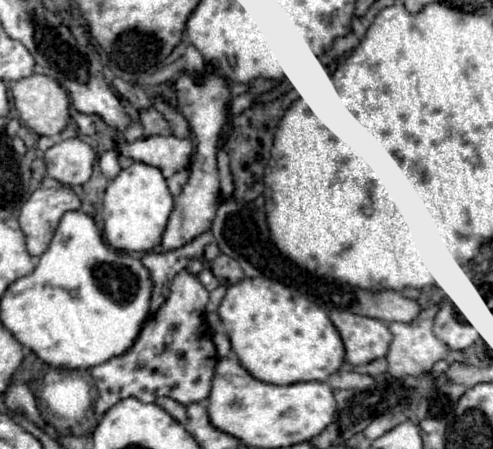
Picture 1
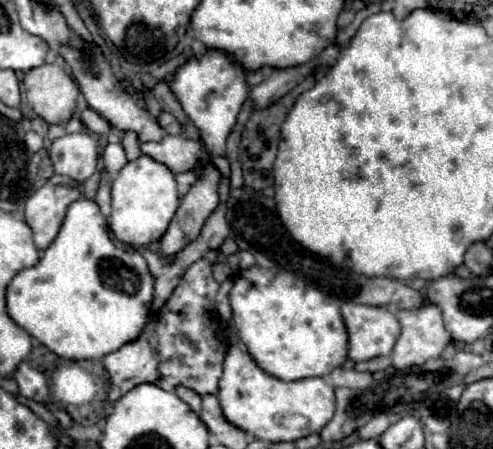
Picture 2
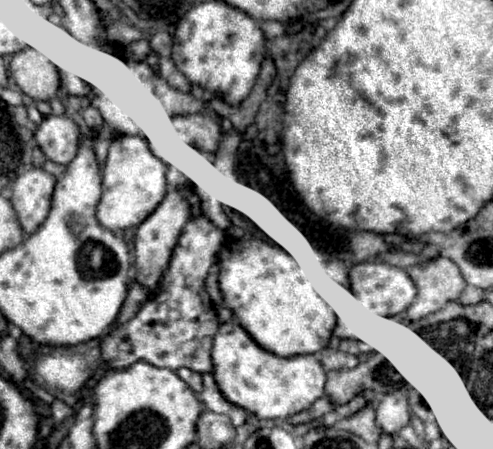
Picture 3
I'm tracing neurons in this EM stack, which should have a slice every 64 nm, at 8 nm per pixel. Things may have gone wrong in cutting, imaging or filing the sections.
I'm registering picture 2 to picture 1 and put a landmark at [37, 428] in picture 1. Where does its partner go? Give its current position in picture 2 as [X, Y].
[54, 417]

